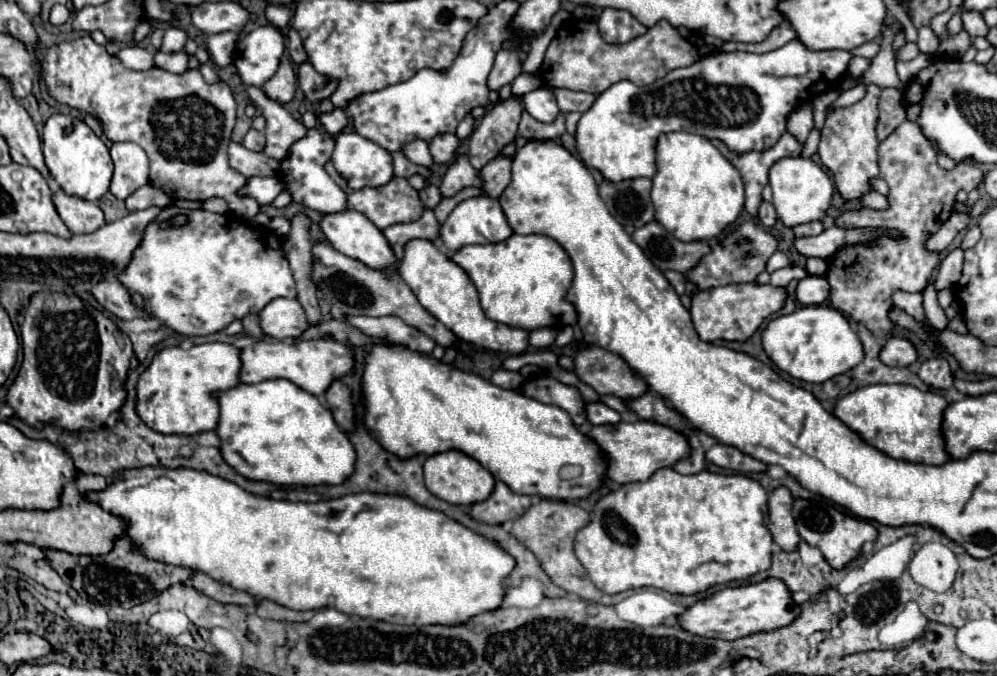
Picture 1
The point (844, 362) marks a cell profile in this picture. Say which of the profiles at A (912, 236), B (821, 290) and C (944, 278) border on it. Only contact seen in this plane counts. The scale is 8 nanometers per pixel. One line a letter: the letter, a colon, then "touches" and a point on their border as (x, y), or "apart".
A: touches (838, 310)
B: touches (813, 304)
C: apart

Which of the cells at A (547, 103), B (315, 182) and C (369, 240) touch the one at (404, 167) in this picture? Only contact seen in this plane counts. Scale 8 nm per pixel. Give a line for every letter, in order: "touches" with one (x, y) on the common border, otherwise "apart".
A: apart
B: apart
C: apart

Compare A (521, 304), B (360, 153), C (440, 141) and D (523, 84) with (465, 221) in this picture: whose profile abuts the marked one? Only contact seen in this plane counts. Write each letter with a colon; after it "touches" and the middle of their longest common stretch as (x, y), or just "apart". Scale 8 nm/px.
A: touches (481, 244)
B: apart
C: apart
D: apart

